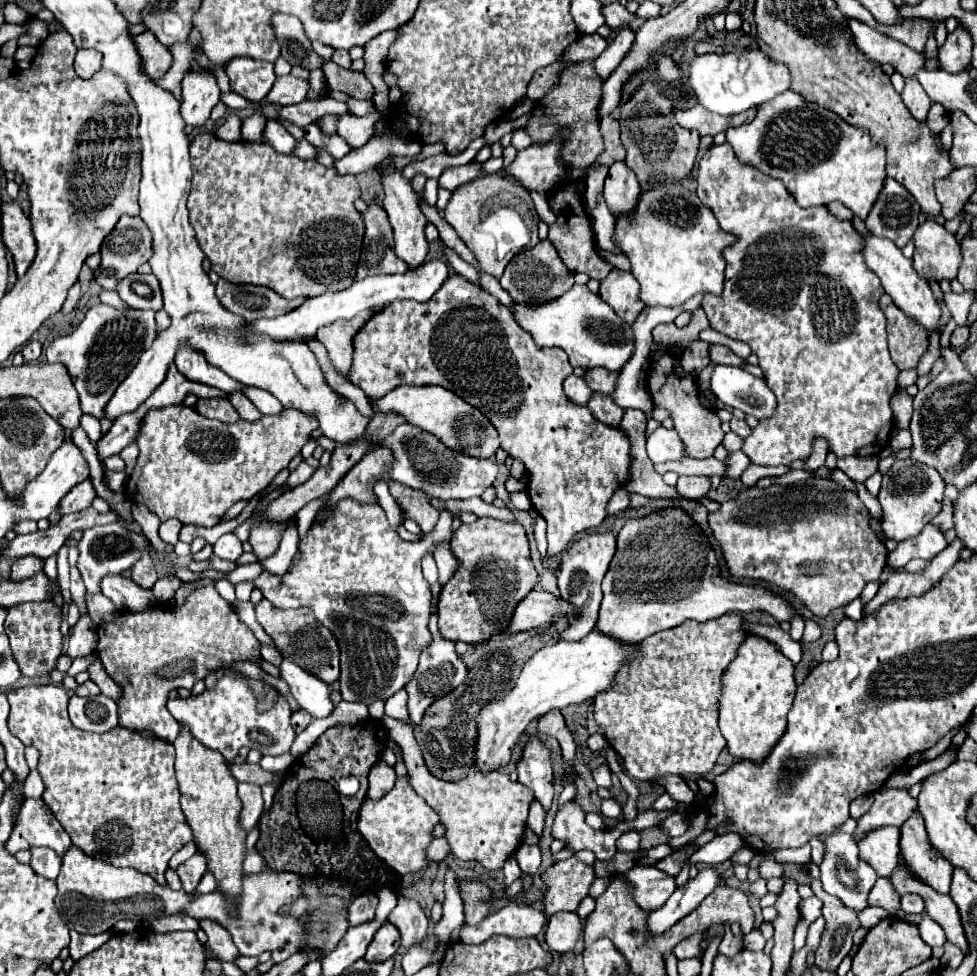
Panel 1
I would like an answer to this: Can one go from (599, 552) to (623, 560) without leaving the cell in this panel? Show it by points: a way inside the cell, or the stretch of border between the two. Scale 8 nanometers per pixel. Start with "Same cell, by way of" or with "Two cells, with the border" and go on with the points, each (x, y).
Two cells, with the border (596, 627), (598, 624), (598, 613), (603, 601), (602, 581), (615, 555), (617, 536)

